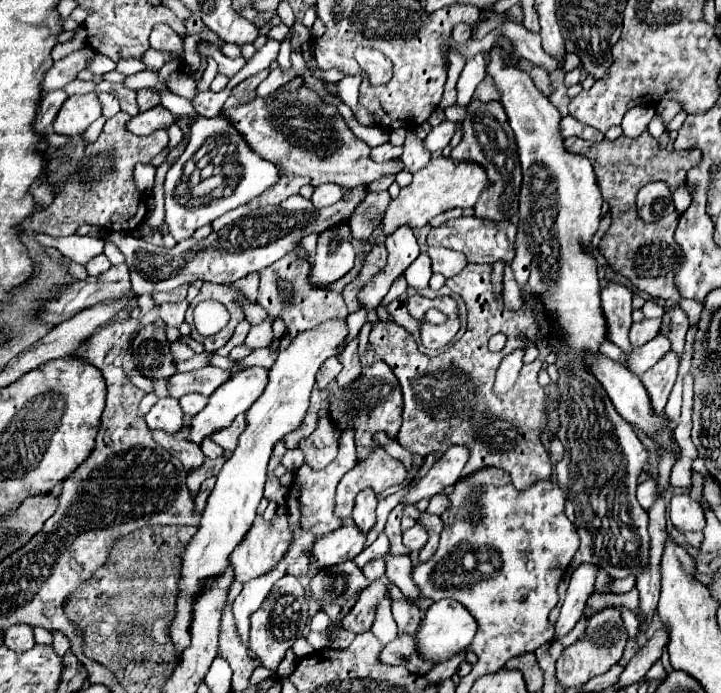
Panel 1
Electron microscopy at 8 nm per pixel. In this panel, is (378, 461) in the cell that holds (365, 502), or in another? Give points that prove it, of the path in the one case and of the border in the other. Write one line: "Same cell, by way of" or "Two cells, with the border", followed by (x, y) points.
Two cells, with the border (351, 521), (353, 510), (355, 507), (356, 497), (366, 489), (371, 489), (371, 492), (377, 494)

